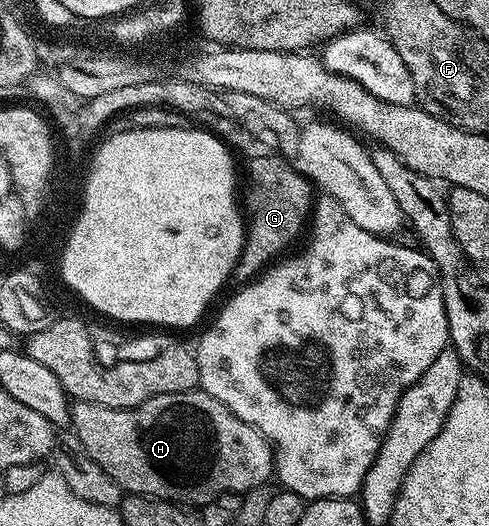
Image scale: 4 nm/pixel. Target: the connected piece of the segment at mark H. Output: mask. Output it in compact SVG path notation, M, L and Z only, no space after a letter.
M200 389L180 391L179 393L163 393L134 407L100 407L94 403L74 402L69 408L69 422L73 434L79 437L83 449L87 449L91 461L95 461L95 465L99 465L99 469L103 469L103 473L107 473L107 477L111 477L111 481L115 481L121 487L122 492L131 495L148 495L150 499L165 499L168 503L184 505L189 509L202 509L201 507L207 506L208 503L209 506L216 504L219 496L228 491L244 493L253 491L257 487L264 487L275 475L273 445L269 442L269 438L259 429L247 425L247 421L235 417L235 413L231 413L231 409L227 409L227 405L223 405L223 401L215 401L215 397L211 397L207 392Z

